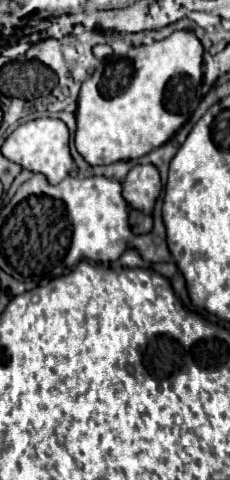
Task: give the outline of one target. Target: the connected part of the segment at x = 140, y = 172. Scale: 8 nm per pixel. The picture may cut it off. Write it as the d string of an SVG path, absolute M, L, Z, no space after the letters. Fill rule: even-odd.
M138 164L128 172L122 194L132 208L150 214L156 198L160 196L160 190L162 190L162 182L158 168L152 164Z

